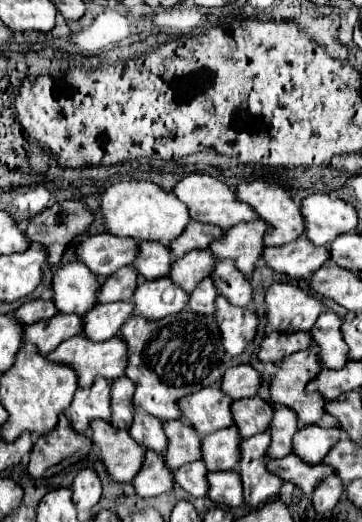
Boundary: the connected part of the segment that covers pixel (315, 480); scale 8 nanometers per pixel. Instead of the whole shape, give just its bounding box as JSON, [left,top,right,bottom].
[267,453,333,497]

